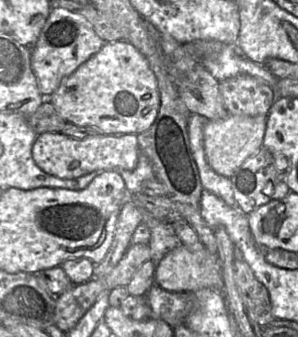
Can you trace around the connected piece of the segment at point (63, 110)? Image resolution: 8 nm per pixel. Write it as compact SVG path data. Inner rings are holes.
M127 41L105 42L102 48L64 77L59 87L47 99L57 113L69 123L97 128L106 135L140 134L154 123L160 108L157 79L146 58Z

